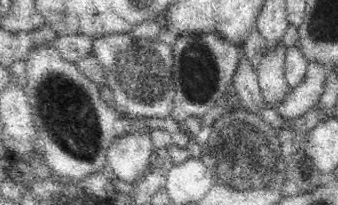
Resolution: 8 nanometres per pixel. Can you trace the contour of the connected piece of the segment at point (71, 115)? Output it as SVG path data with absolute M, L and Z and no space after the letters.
M44 39L37 42L30 48L25 60L26 77L23 80L26 96L29 102L29 109L32 115L32 124L36 131L36 151L42 154L42 159L54 173L74 180L82 180L92 173L107 171L107 150L108 146L122 134L142 130L150 133L152 130L146 125L136 125L130 121L120 119L119 111L114 111L100 95L100 90L91 82L88 82L75 64L66 62L58 52L54 42Z

